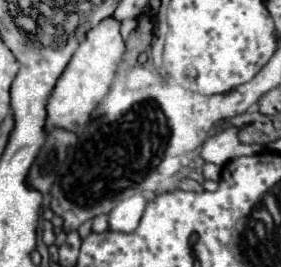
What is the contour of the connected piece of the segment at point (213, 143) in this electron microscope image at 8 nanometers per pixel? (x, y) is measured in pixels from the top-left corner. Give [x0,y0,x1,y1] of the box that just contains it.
[202,126,264,166]

